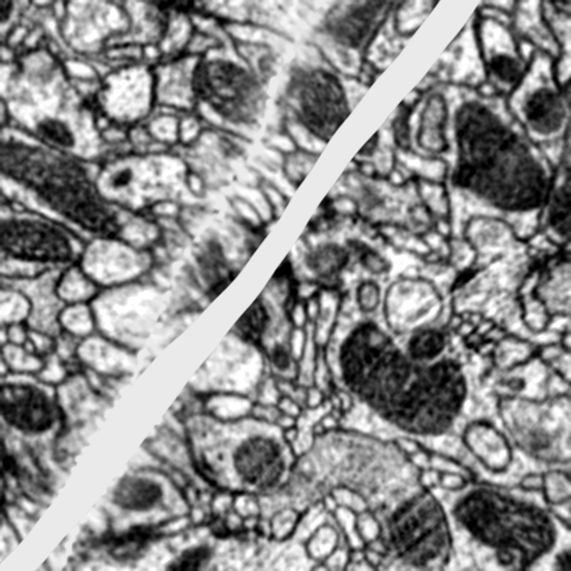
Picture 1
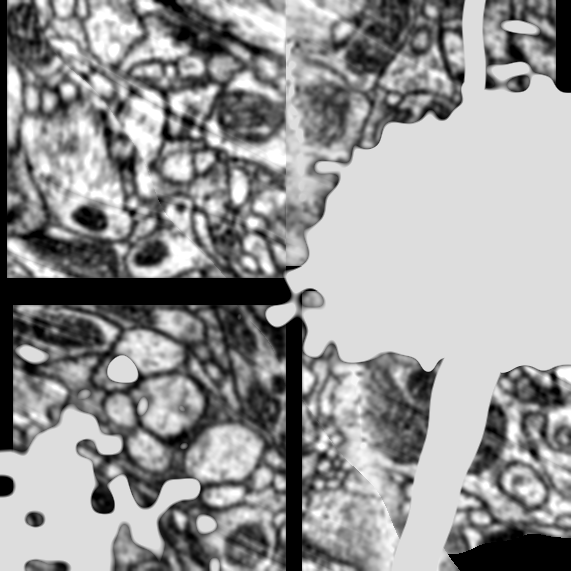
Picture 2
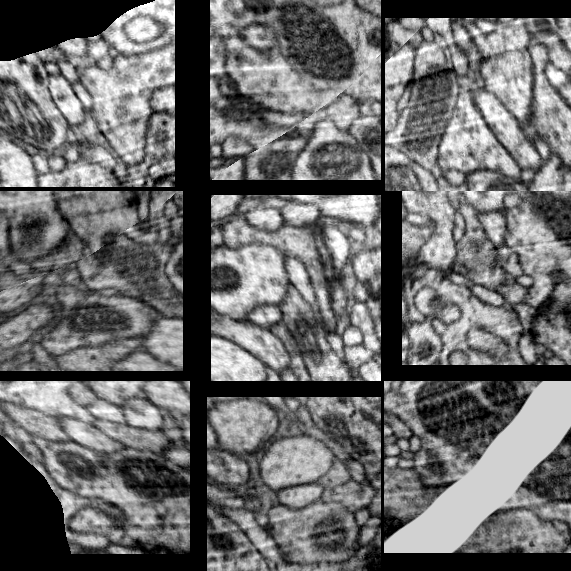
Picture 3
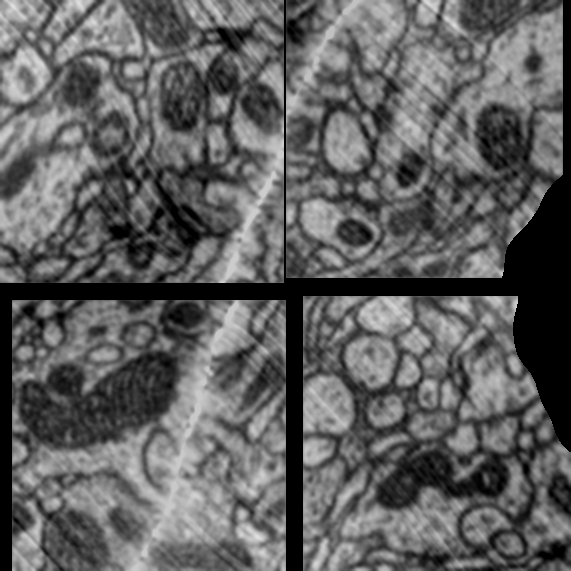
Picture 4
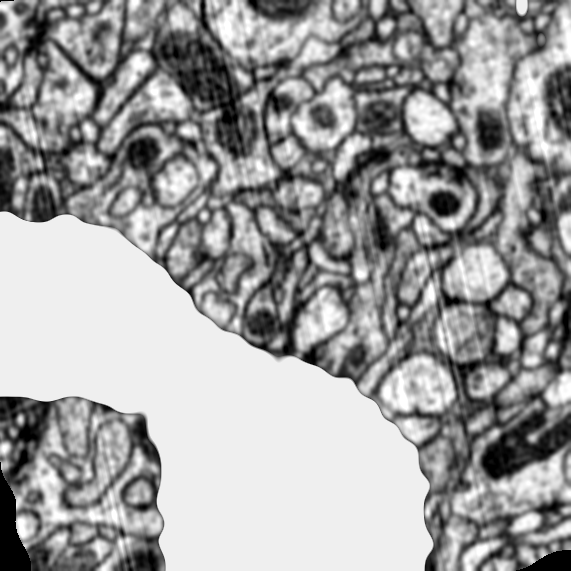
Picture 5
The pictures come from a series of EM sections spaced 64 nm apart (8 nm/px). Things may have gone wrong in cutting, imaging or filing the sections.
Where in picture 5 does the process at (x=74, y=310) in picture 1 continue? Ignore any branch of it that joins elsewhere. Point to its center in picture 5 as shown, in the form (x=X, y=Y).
(x=507, y=337)

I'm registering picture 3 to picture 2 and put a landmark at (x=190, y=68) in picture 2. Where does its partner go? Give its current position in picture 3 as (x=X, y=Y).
(x=239, y=145)

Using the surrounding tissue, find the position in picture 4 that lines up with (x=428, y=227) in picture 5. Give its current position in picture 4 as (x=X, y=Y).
(x=336, y=255)

